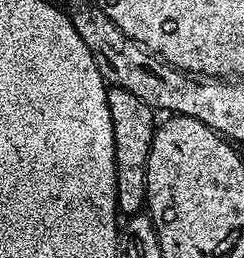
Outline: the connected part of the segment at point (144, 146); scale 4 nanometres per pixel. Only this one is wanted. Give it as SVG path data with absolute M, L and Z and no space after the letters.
M109 88L107 94L107 110L111 110L111 126L115 136L115 198L117 210L122 217L136 216L146 207L145 195L147 194L147 158L151 152L153 129L155 127L154 109L147 106L147 102L139 102L135 94L122 88Z

